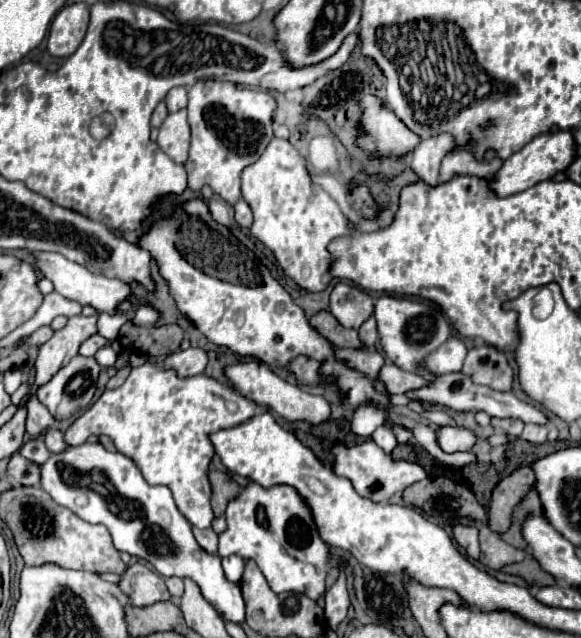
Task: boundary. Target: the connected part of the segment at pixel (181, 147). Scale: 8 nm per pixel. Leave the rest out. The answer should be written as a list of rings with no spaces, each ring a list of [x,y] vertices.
[[[186,109],[170,113],[160,127],[158,147],[176,163],[184,163],[188,159],[190,147],[190,127],[186,121]]]

